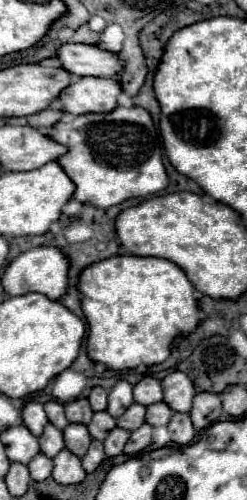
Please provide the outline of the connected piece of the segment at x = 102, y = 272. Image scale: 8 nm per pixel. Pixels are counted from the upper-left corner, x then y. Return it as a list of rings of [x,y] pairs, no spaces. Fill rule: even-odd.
[[[118,255],[86,267],[80,275],[84,317],[88,321],[88,355],[110,369],[156,365],[170,357],[172,343],[200,325],[200,307],[186,273],[168,259]]]

